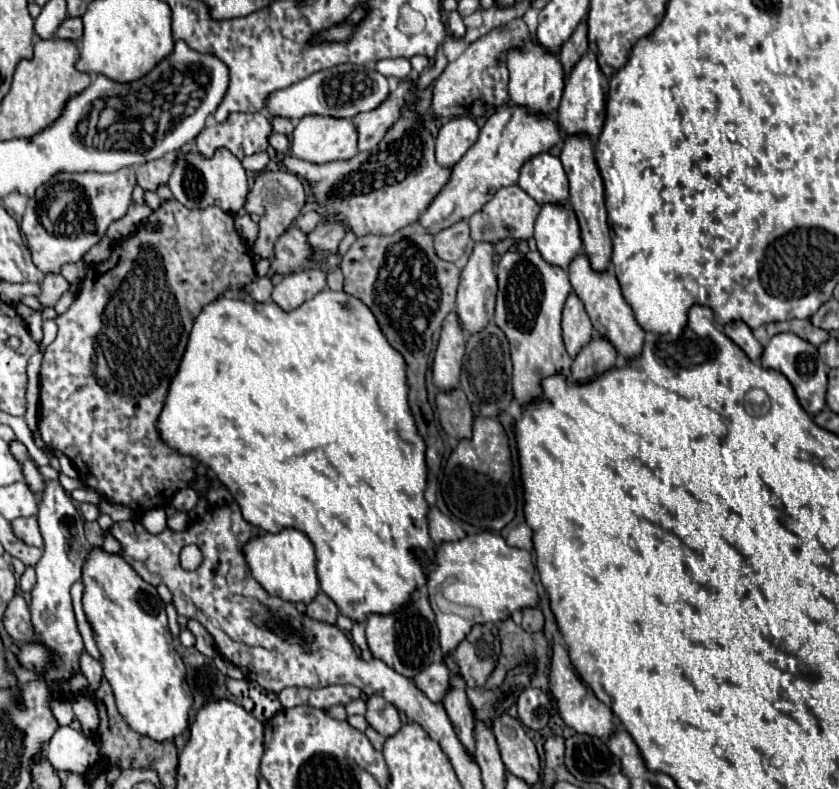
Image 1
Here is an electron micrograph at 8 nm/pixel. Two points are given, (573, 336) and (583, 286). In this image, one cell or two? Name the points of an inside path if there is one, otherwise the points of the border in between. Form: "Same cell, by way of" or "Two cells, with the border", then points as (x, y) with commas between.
Two cells, with the border (573, 291), (578, 295), (582, 304), (584, 304), (596, 334)

